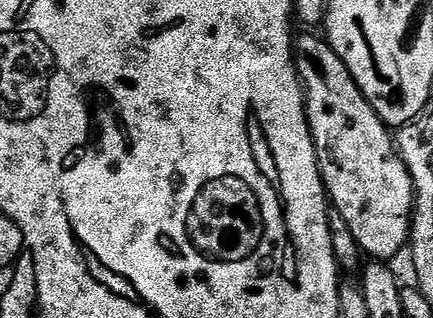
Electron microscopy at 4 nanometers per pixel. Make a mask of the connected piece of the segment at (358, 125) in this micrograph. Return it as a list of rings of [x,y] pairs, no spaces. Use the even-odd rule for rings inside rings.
[[[313,32],[305,33],[309,34],[298,33],[293,43],[293,66],[297,69],[297,79],[301,82],[301,88],[305,96],[305,115],[309,121],[309,131],[315,144],[317,167],[321,173],[321,183],[325,186],[325,192],[332,209],[338,210],[343,216],[343,220],[347,220],[347,228],[351,228],[351,236],[355,236],[355,240],[361,245],[362,251],[373,260],[393,260],[389,258],[395,257],[400,250],[402,253],[409,241],[409,227],[411,225],[411,213],[413,211],[413,199],[415,197],[413,193],[413,181],[401,160],[400,154],[397,152],[395,138],[391,133],[390,127],[385,125],[383,119],[375,112],[375,108],[371,108],[371,104],[365,99],[361,89],[355,84],[351,72],[347,72],[347,64],[343,64],[343,60],[339,60],[339,56],[330,48],[328,41],[324,37],[318,36],[316,38]]]

